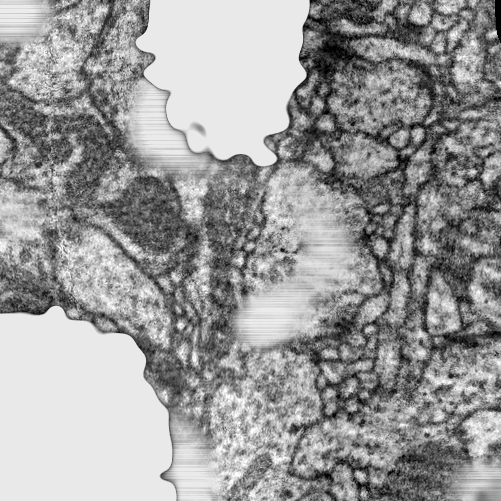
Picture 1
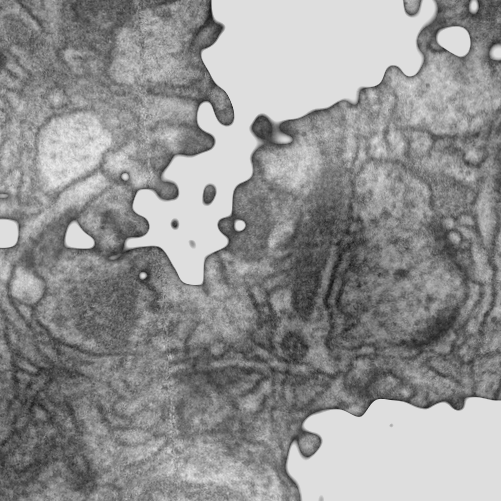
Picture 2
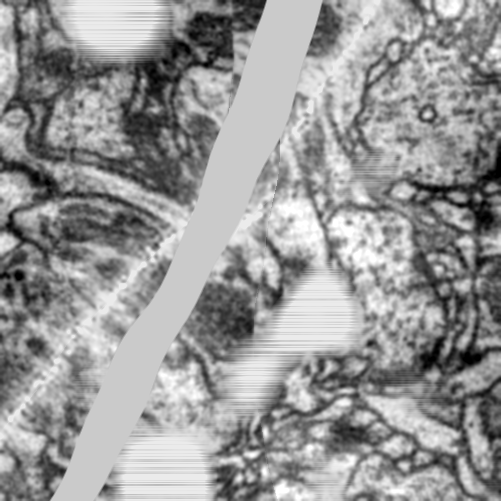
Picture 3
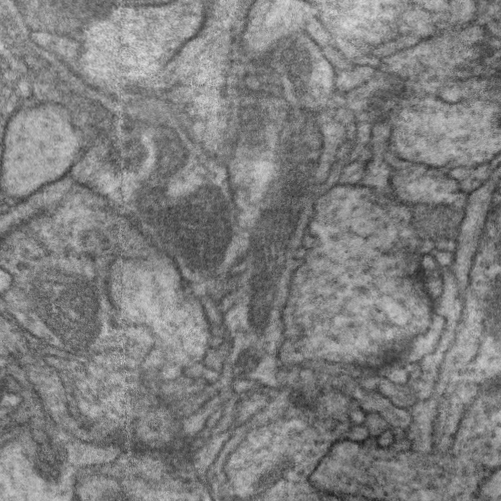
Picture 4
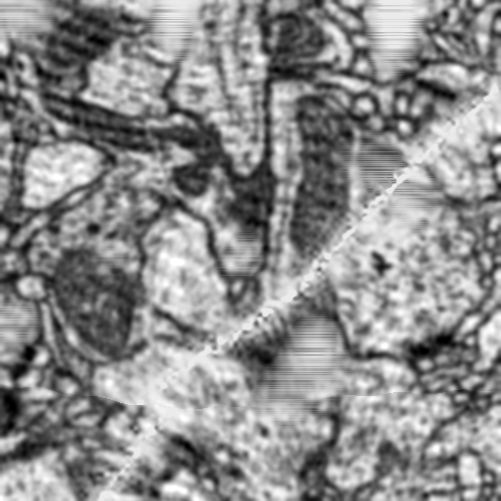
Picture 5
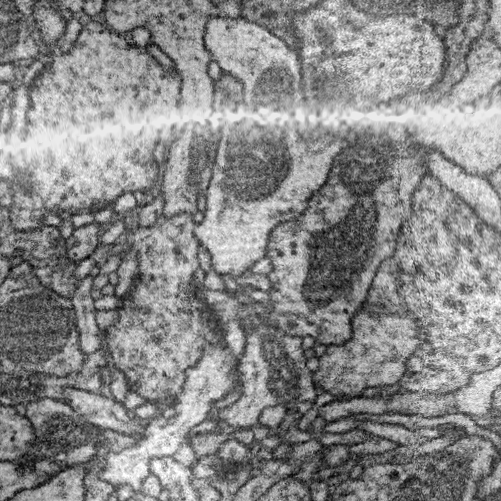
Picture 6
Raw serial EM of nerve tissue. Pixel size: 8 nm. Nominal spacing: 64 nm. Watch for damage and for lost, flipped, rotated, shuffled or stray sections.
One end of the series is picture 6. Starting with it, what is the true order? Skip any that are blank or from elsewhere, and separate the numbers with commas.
6, 3, 2, 4, 1, 5

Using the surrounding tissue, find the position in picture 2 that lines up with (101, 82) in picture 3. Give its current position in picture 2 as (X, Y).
(173, 8)

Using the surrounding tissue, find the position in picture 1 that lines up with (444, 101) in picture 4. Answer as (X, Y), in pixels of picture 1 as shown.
(370, 61)

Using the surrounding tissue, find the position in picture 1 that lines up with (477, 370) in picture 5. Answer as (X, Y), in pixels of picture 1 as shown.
(379, 364)

